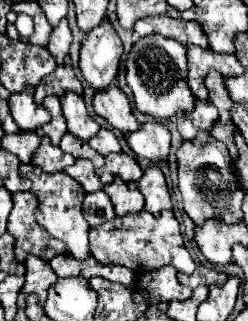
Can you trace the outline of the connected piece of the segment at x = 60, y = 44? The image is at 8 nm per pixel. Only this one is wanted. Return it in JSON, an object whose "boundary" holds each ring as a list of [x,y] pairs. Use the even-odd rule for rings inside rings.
{"boundary":[[[62,18],[60,24],[52,30],[52,36],[50,36],[50,42],[48,42],[48,50],[58,60],[58,64],[62,64],[64,58],[68,56],[70,42],[72,42],[72,34],[70,34],[70,28],[68,28],[68,20]]]}

